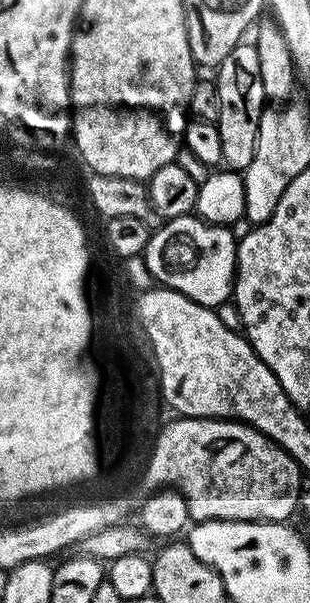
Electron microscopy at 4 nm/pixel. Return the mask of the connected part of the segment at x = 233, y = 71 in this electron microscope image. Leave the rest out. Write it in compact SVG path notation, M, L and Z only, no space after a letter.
M252 42L237 44L221 66L216 68L215 82L219 93L219 141L223 141L223 163L230 171L244 173L255 157L255 141L259 137L259 117L265 112L267 100L263 93L263 77L259 77L259 53Z

